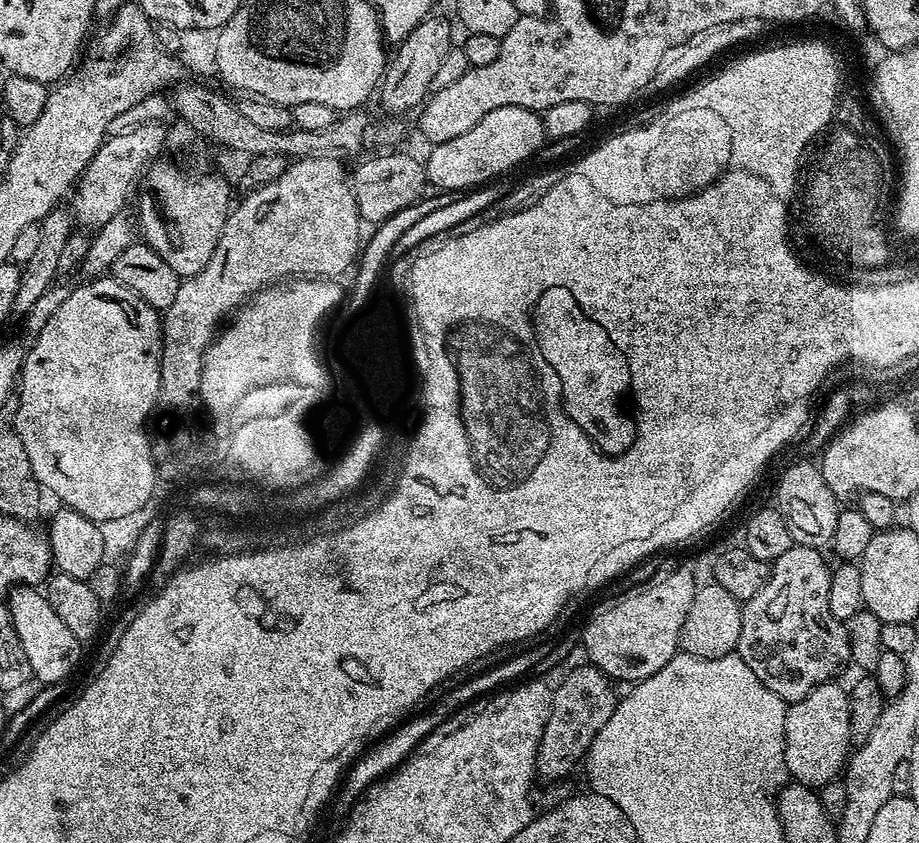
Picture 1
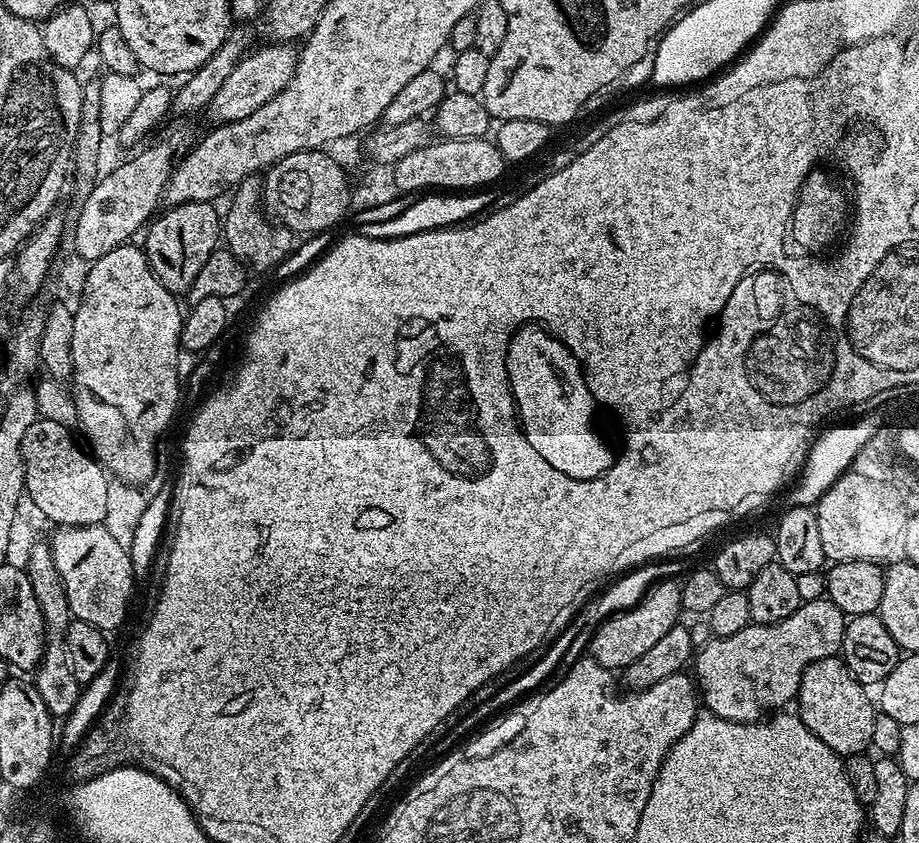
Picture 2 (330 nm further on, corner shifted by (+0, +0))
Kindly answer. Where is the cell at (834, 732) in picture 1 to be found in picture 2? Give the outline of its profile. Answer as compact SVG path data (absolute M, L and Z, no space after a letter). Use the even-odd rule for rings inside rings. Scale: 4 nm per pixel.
M839 655L822 658L808 664L802 674L802 682L795 699L795 703L800 704L800 721L842 758L859 752L867 753L878 715L877 705L873 697L872 700L868 697L868 692L869 689L858 683L854 674L850 674Z

